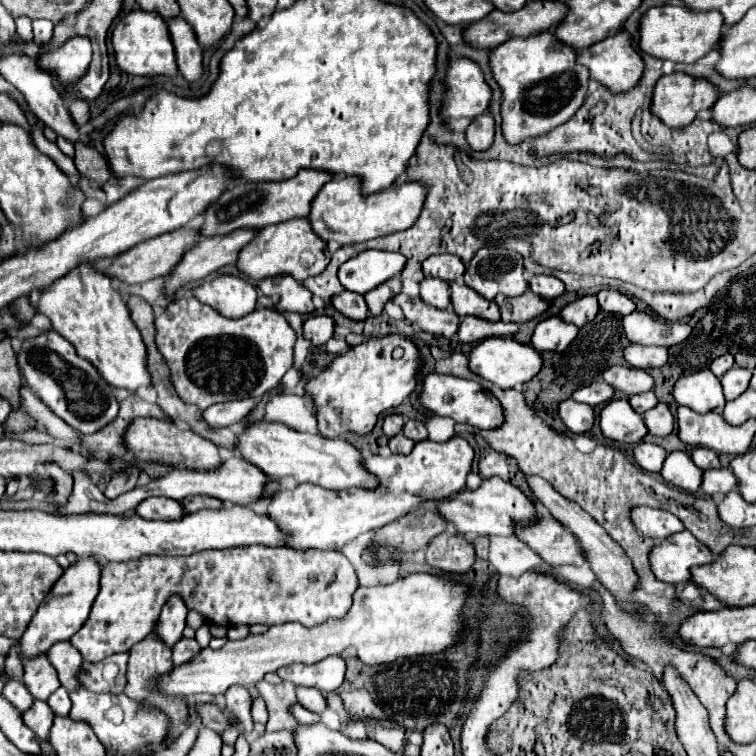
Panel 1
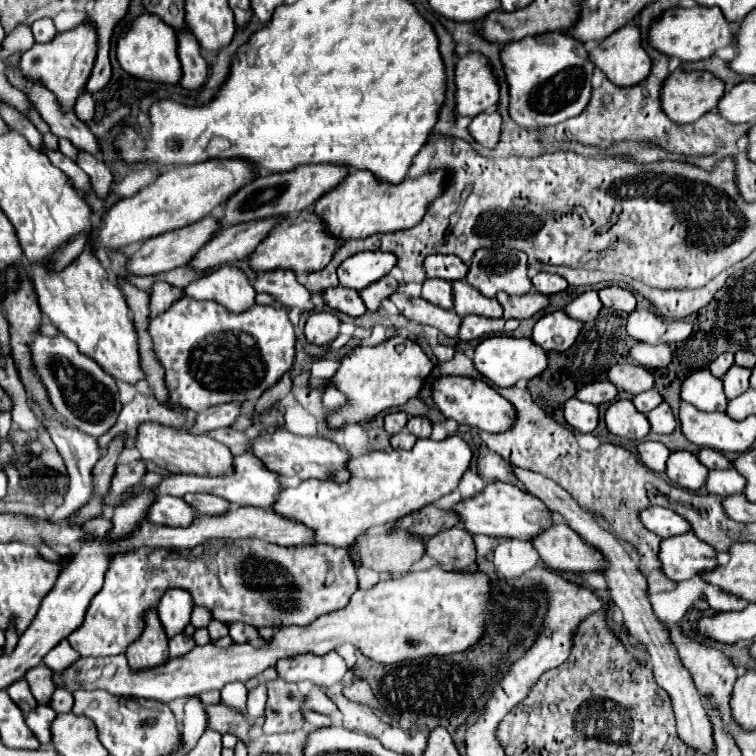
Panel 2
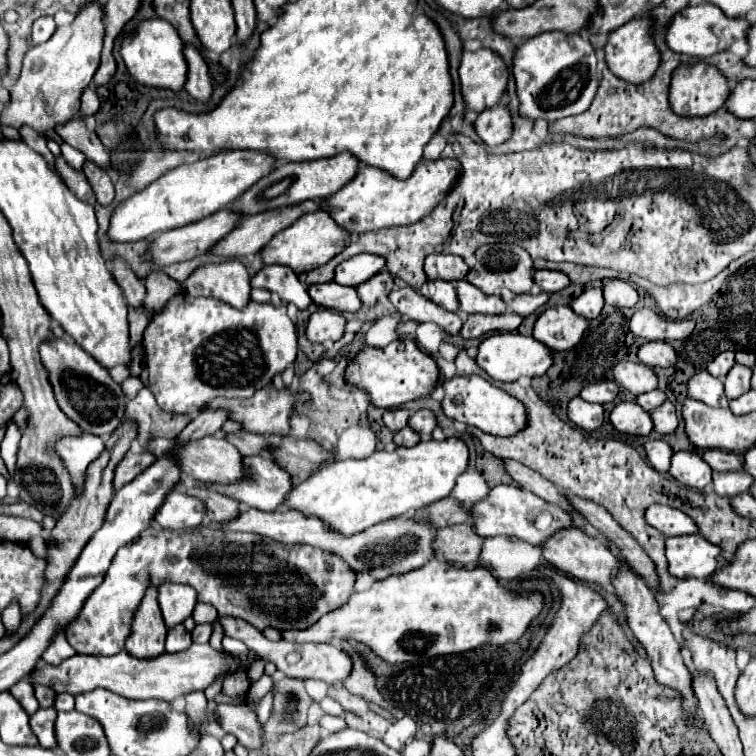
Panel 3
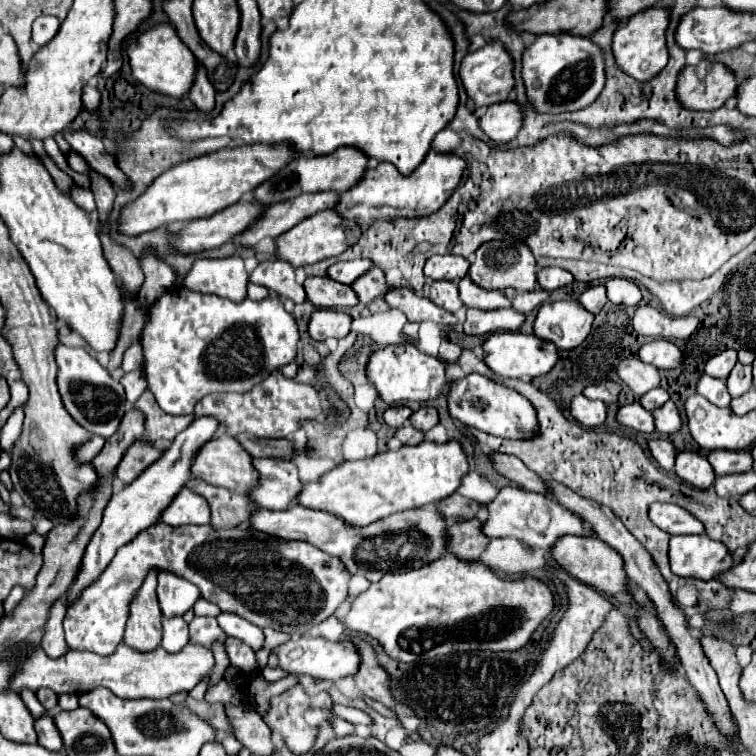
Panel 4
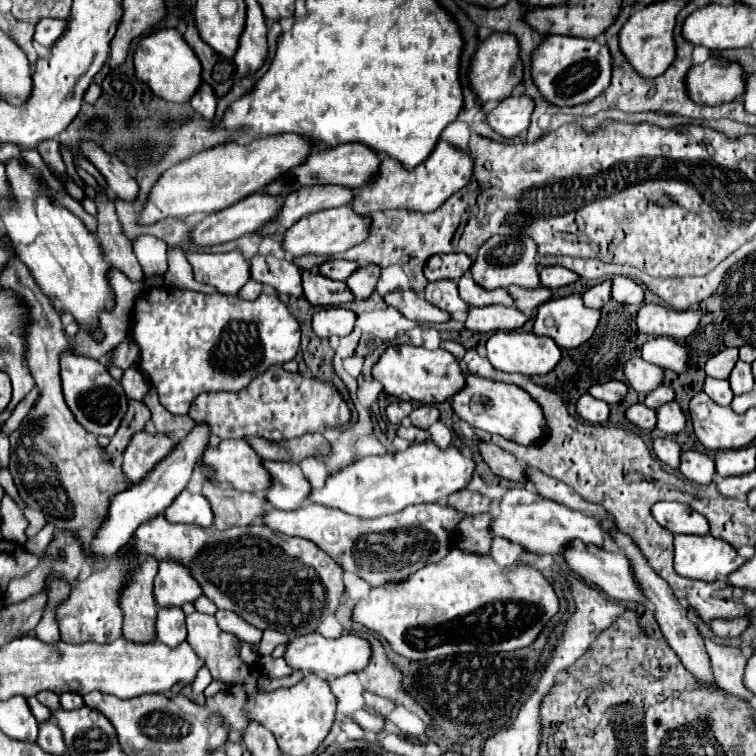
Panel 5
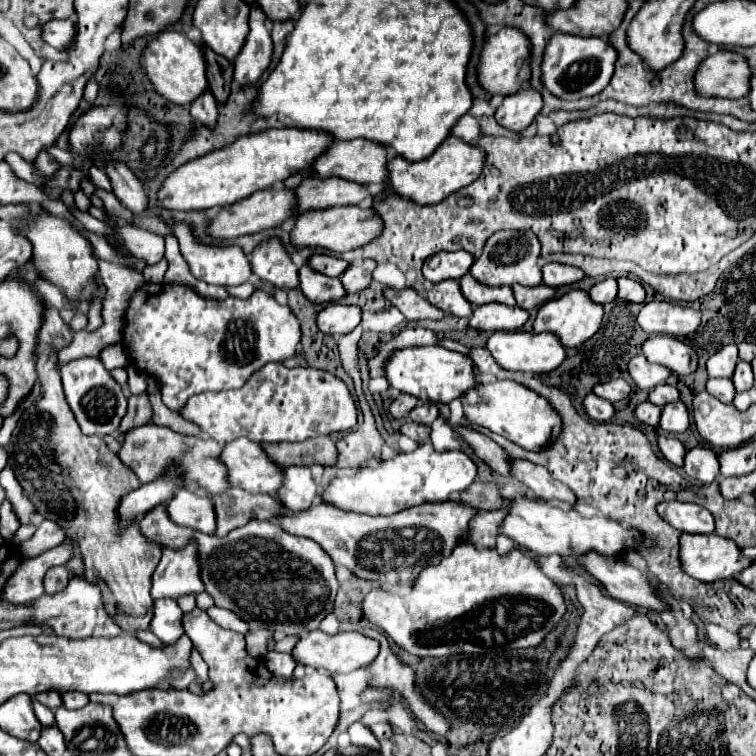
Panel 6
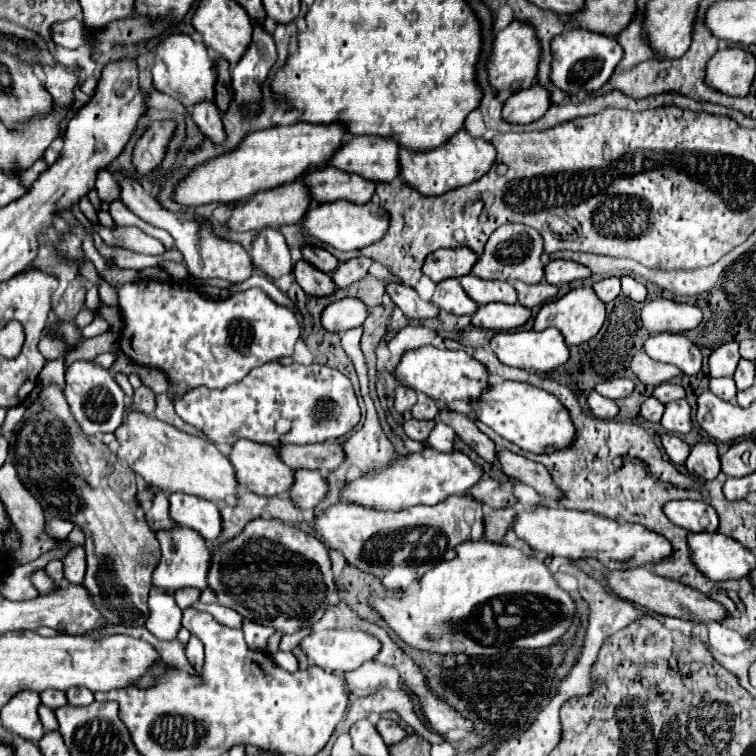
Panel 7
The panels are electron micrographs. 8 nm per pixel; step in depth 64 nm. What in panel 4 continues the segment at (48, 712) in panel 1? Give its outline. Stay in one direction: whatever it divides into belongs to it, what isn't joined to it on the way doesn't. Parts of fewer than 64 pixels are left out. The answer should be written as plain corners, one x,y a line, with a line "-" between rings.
44,714
42,718
36,720
36,734
38,734
38,744
44,746
50,752
60,752
62,746
62,738
60,732
52,720
50,714

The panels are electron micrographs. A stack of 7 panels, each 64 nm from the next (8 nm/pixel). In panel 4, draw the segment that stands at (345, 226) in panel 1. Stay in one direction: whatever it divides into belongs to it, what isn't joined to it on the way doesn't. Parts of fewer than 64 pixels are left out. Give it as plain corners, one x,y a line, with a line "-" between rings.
430,152
424,162
408,176
400,174
396,166
390,162
378,162
376,166
370,166
364,174
364,178
342,194
336,210
348,218
362,224
370,224
380,218
414,218
414,216
428,216
436,212
450,196
452,192
462,186
468,180
468,168
466,162
456,154
446,152

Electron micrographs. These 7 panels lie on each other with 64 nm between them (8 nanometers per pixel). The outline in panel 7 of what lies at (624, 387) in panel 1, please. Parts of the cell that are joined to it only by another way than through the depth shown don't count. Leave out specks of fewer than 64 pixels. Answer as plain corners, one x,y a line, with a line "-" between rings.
640,350
632,362
630,362
630,368
632,372
644,382
644,384
652,384
652,386
658,386
662,382
668,382
668,380
674,380
676,376
682,376
682,372
672,366
672,364
664,364
664,362
656,362
652,360
644,350

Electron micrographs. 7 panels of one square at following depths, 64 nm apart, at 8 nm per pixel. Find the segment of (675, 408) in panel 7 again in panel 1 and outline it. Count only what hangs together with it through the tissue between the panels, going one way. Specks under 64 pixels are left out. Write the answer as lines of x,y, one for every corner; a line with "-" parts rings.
658,404
644,414
648,432
654,436
668,436
674,430
674,416
666,404

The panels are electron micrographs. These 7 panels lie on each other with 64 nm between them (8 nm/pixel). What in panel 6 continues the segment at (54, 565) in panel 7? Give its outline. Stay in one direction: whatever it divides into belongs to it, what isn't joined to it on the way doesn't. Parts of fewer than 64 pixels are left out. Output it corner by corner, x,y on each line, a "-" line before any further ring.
52,566
48,568
46,576
44,576
44,590
46,594
54,594
60,592
70,580
70,574
66,570
66,566

